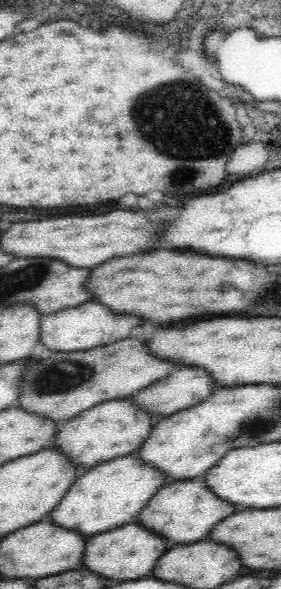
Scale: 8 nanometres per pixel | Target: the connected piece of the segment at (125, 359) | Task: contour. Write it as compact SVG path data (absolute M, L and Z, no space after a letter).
M126 338L85 351L56 352L38 341L32 350L30 369L22 378L22 394L16 404L26 411L54 421L78 416L81 412L107 400L130 397L168 376L180 364L163 360L148 348L146 340Z

